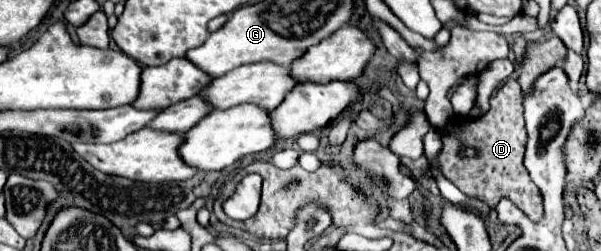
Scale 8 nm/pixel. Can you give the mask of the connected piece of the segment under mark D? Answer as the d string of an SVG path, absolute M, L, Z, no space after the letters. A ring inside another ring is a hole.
M509 79L501 89L495 91L495 95L491 97L491 107L483 117L479 117L477 121L471 121L467 117L455 117L453 121L447 123L447 127L443 127L443 151L439 155L439 165L441 165L443 175L451 183L455 183L455 187L459 187L467 197L479 199L479 201L487 203L489 207L495 207L501 197L507 197L521 211L525 211L531 217L531 221L539 221L543 217L543 201L541 201L539 189L535 189L535 183L529 179L529 173L523 165L525 143L527 143L527 129L525 129L523 109L521 109L521 89L515 79ZM461 145L467 145L467 147L471 145L473 149L477 149L477 155L471 159L463 157L459 153Z

